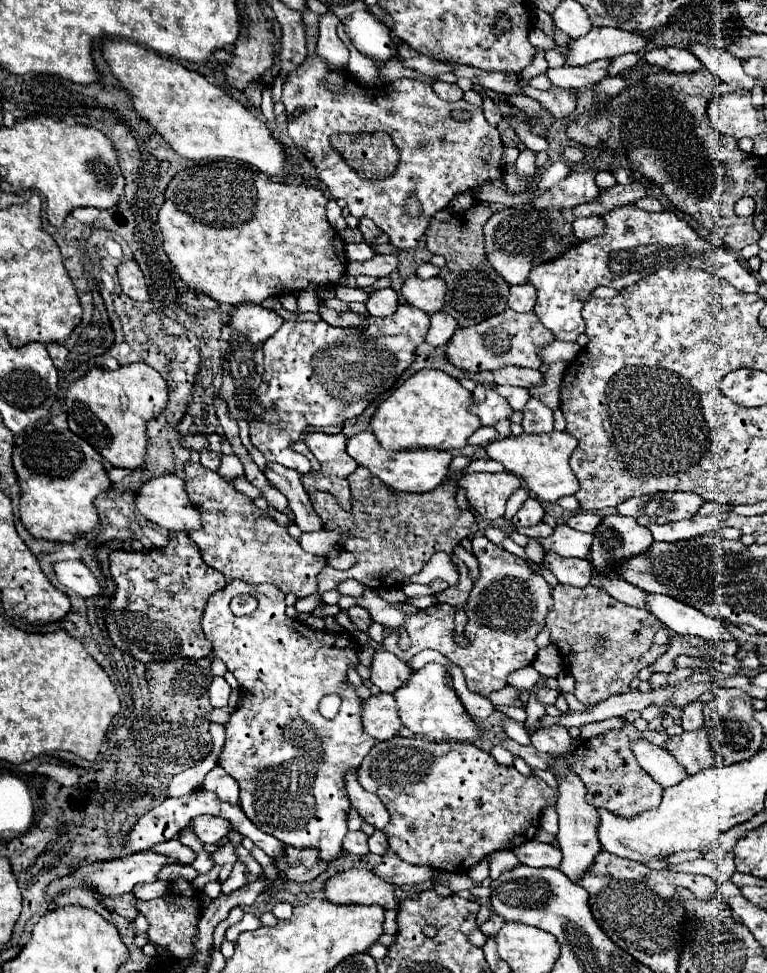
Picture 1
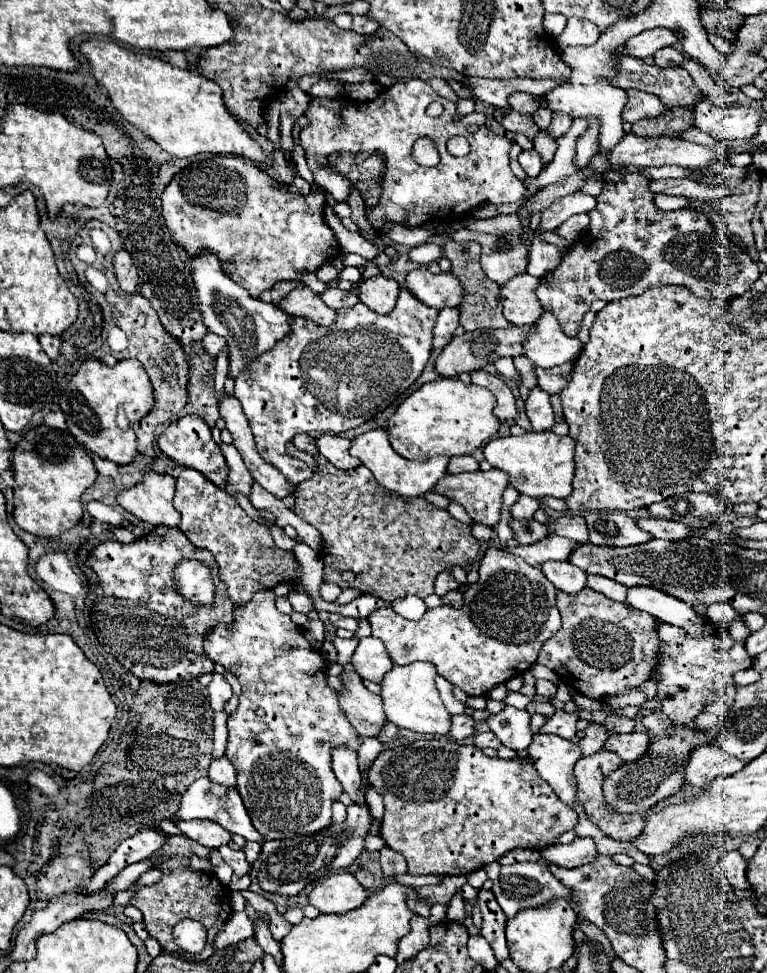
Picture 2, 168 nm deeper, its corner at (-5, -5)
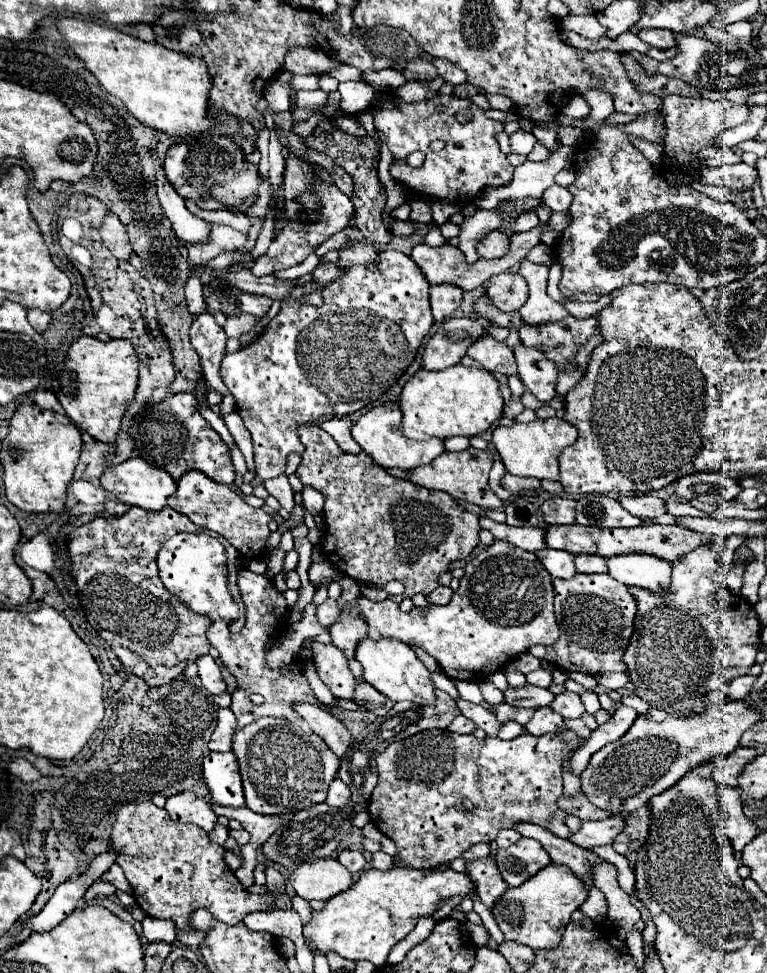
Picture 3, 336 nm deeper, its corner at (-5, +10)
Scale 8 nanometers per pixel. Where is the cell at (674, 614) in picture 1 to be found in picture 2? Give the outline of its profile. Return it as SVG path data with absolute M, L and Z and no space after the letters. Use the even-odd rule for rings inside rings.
M630 587L628 605L650 613L652 617L656 617L662 623L676 625L696 639L708 639L710 635L714 635L714 625L710 621L700 619L692 607L688 607L686 603L682 603L658 589Z

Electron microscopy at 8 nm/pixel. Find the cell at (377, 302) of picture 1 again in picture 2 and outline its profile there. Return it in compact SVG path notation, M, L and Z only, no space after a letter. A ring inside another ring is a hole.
M380 275L374 279L362 281L358 297L372 311L378 311L380 315L388 315L396 307L398 293L400 293L400 285L394 279Z

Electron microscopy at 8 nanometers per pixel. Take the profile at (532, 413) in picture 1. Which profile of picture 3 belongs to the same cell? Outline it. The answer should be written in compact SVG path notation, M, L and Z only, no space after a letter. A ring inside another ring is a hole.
M516 344L514 358L518 364L518 378L526 386L530 394L534 394L542 402L550 402L556 396L556 378L558 368L552 360L544 356L542 350Z

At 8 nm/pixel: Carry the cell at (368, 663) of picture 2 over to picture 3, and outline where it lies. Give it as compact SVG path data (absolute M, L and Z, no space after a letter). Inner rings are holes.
M342 608L336 622L330 626L330 636L332 644L340 648L348 660L354 658L358 640L364 640L368 636L366 622L360 618L358 608Z

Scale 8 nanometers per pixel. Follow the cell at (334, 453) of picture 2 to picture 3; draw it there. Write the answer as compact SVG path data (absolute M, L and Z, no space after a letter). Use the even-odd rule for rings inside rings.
M332 418L322 424L322 430L326 430L344 452L358 454L358 452L362 452L362 448L350 436L350 428L352 428L352 420L348 420L348 418Z

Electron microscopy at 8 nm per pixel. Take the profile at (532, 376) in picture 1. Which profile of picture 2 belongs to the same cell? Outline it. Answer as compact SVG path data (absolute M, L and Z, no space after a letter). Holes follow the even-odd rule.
M506 357L506 359L498 359L496 363L494 363L494 371L502 377L502 379L506 379L506 381L516 381L518 379L518 369L514 367L514 361L510 359L510 357Z

